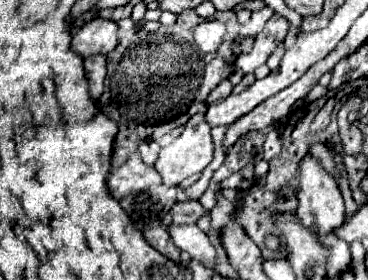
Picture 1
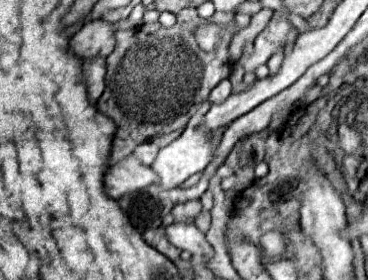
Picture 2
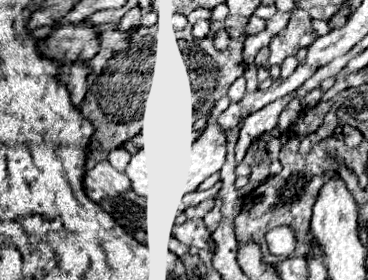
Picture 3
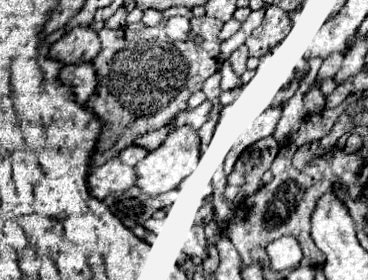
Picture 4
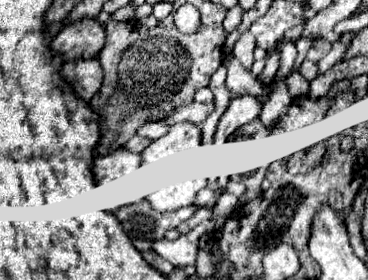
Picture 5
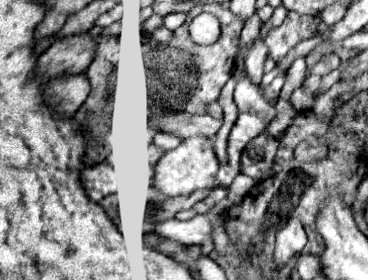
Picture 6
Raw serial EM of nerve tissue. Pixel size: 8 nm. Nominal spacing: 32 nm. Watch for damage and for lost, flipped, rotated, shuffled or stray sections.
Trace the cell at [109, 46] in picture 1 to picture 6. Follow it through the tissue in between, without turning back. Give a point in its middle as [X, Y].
[72, 55]

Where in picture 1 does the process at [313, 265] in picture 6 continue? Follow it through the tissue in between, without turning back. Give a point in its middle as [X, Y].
[278, 271]

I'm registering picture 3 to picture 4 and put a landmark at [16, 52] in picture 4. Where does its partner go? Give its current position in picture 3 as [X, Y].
[1, 53]

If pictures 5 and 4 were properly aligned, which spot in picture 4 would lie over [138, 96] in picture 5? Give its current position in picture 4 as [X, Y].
[135, 102]

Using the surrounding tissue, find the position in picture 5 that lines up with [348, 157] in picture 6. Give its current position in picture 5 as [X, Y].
[342, 167]

